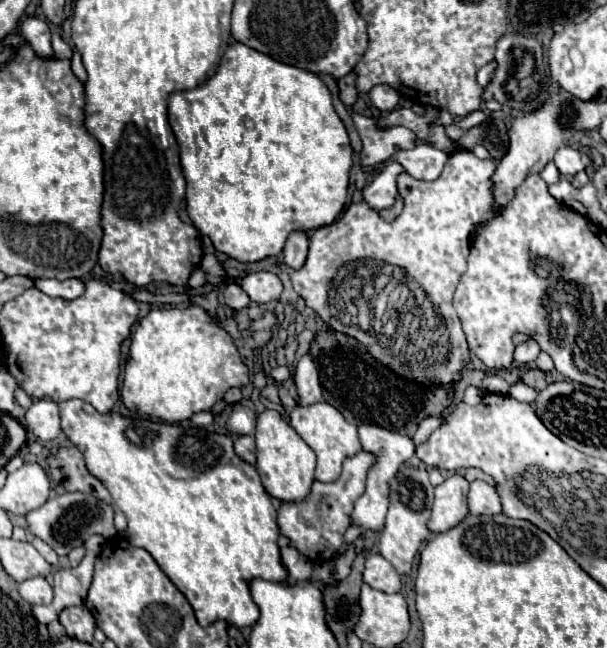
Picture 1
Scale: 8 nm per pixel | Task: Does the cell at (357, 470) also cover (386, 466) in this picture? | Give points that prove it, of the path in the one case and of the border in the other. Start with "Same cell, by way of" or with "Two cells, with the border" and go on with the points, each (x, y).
Two cells, with the border (350, 527), (351, 514), (354, 510), (355, 502), (366, 490), (369, 470), (377, 463), (377, 455), (374, 452), (362, 449)

